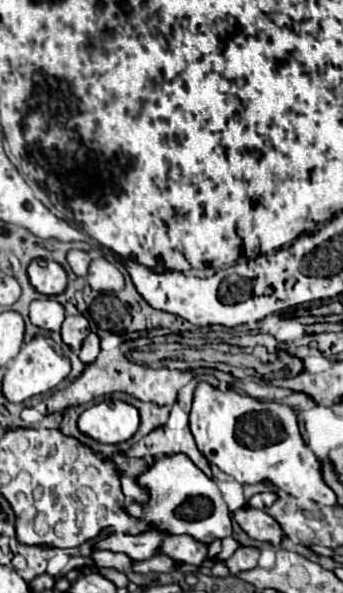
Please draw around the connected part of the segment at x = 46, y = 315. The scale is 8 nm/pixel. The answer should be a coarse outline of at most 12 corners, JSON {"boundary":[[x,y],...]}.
{"boundary":[[33,300],[29,318],[35,326],[57,332],[65,308],[57,300]]}

